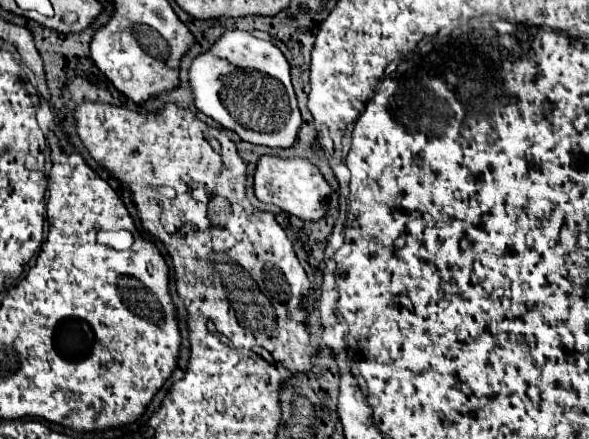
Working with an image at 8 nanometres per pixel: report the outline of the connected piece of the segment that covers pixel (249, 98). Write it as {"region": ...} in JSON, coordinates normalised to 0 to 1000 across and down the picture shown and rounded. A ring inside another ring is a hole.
{"region":[[[387,68],[357,114],[326,137],[319,182],[329,241],[374,287],[397,296],[411,319],[458,337],[499,328],[513,269],[492,187],[492,150],[462,96],[441,91],[421,68]]]}

